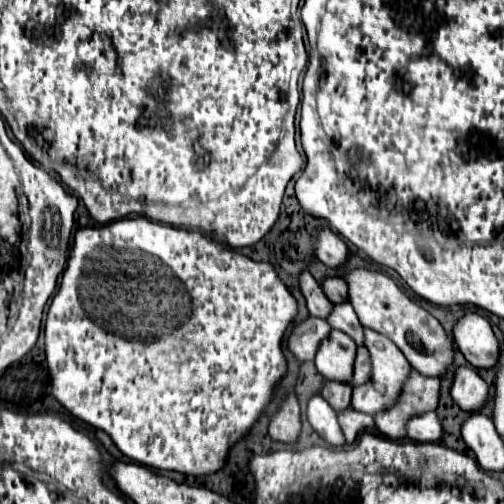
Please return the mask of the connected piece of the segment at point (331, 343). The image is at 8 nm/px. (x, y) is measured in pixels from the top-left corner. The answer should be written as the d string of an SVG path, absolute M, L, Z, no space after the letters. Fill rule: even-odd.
M332 330L328 334L328 340L320 342L314 362L318 372L326 380L340 380L348 384L352 376L354 356L356 356L356 342L348 334Z

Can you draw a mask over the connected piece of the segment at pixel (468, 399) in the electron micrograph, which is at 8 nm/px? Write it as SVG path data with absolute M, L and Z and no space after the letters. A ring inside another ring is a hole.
M456 366L450 396L462 410L476 412L488 402L488 386L470 366Z

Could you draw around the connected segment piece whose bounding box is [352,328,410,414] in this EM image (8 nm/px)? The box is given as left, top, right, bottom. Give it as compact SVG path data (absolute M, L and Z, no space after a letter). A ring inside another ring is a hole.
M364 328L364 346L370 352L372 372L370 372L368 384L352 388L352 408L360 410L360 412L366 412L366 414L376 414L378 410L384 410L384 408L388 408L396 402L396 398L400 396L400 388L404 384L404 378L410 372L410 364L404 358L404 354L396 348L394 342L390 342L386 336L378 334L370 328Z

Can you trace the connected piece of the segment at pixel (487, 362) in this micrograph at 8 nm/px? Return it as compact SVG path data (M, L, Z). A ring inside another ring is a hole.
M466 312L452 330L456 348L476 368L492 368L498 362L498 340L488 320L476 312Z

